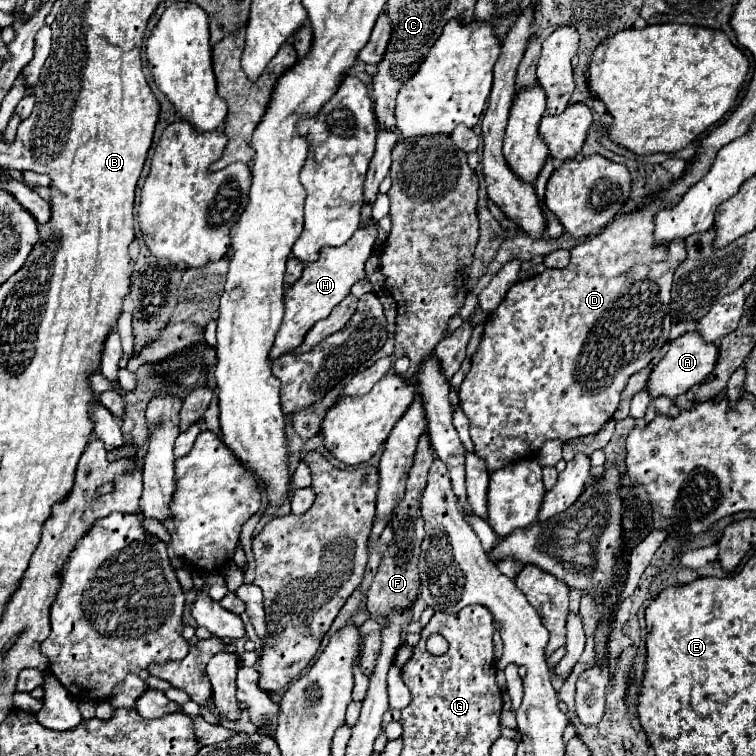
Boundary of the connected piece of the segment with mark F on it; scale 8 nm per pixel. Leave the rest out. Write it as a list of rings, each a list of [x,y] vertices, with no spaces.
[[[424,432],[420,436],[414,466],[412,466],[408,482],[406,482],[406,494],[400,500],[400,504],[396,506],[396,512],[392,512],[392,520],[388,524],[394,530],[394,540],[386,548],[382,562],[378,566],[378,572],[376,572],[372,586],[368,590],[368,612],[374,616],[384,618],[384,612],[388,612],[388,608],[410,608],[418,596],[418,588],[420,588],[418,558],[420,558],[420,544],[424,538],[424,520],[420,516],[420,496],[422,496],[424,486],[426,486],[428,468],[432,462],[434,462],[432,446],[428,440],[428,432]]]

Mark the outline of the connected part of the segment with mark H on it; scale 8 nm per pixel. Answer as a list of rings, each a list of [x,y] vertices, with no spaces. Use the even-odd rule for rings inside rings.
[[[372,220],[366,228],[358,228],[354,232],[354,236],[338,246],[338,248],[322,248],[320,250],[320,258],[312,264],[308,264],[304,268],[304,274],[298,282],[294,282],[292,286],[288,286],[286,290],[286,312],[284,312],[284,320],[282,320],[282,326],[276,334],[276,342],[270,350],[270,356],[272,360],[280,358],[282,354],[298,348],[304,340],[304,336],[308,334],[308,330],[322,318],[326,318],[334,306],[338,306],[348,294],[350,294],[350,288],[358,282],[358,280],[364,280],[366,274],[364,274],[364,264],[368,260],[368,256],[372,254],[372,244],[376,240],[376,222]]]

